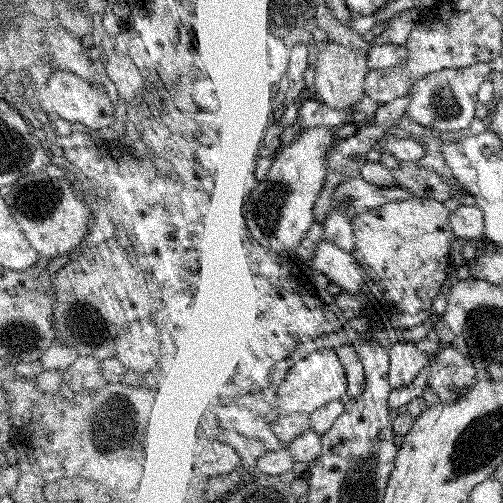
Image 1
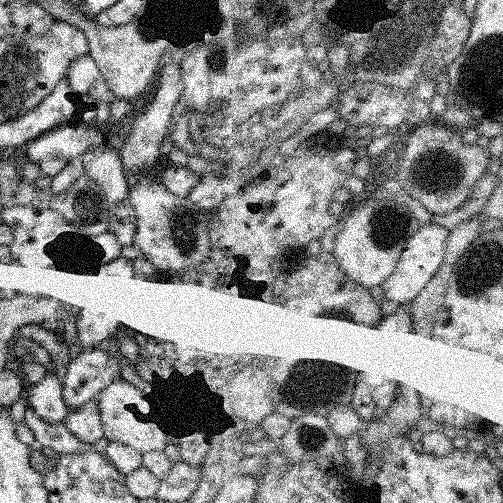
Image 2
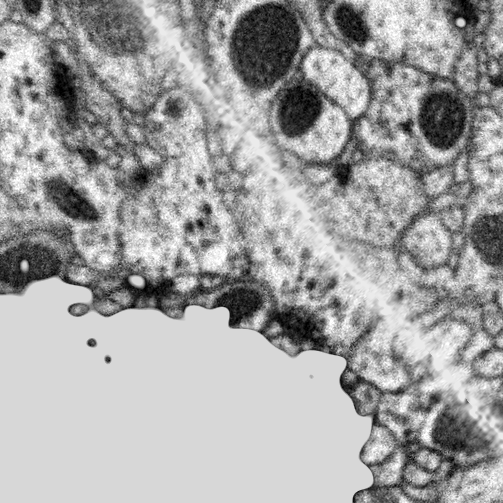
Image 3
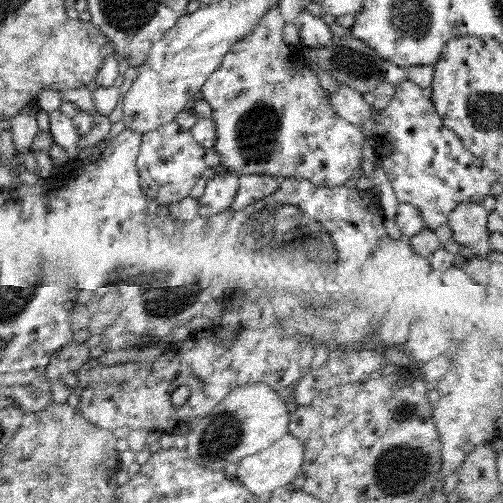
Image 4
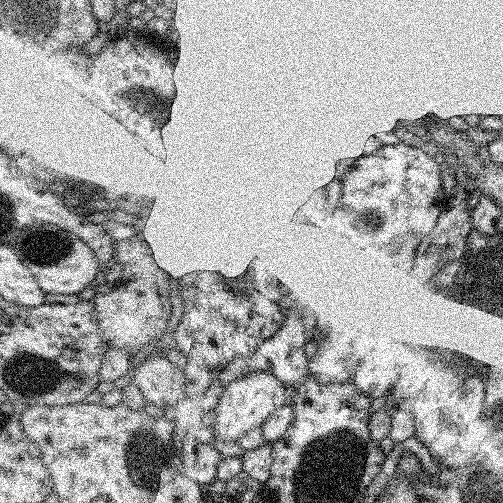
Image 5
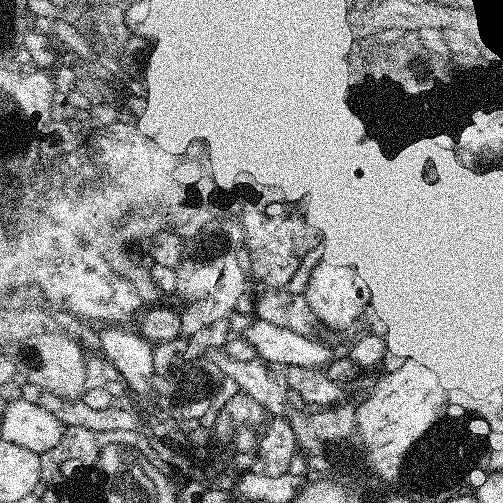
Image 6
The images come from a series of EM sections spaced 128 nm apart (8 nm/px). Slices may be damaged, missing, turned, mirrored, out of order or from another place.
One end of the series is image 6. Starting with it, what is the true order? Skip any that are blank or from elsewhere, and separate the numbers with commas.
6, 2, 1, 3, 5, 4

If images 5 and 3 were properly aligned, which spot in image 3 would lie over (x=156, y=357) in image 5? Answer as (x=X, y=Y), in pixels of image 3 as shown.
(x=411, y=230)

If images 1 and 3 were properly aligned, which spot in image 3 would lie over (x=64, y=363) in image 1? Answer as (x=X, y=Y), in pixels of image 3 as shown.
(x=454, y=177)

